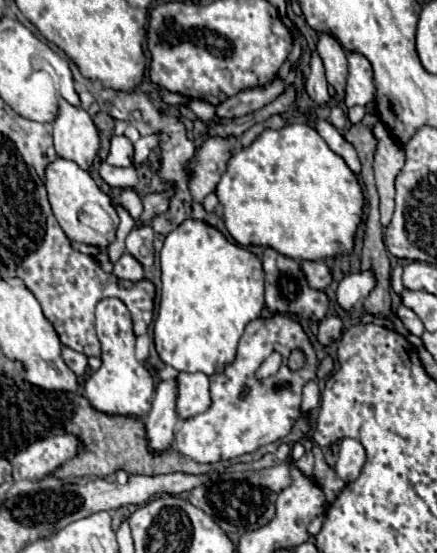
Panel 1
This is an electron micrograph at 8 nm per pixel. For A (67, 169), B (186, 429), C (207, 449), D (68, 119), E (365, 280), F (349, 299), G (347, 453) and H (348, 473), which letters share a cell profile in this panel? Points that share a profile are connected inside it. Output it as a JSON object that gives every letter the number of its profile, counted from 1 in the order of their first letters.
{"A":1,"B":2,"C":2,"D":3,"E":4,"F":4,"G":5,"H":5}

